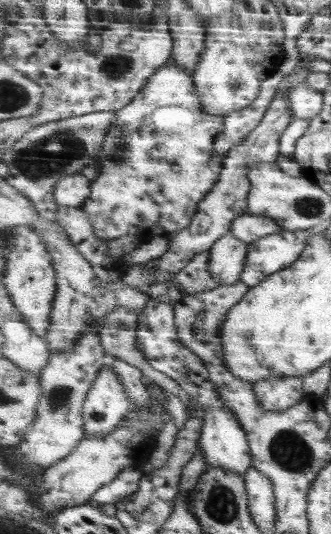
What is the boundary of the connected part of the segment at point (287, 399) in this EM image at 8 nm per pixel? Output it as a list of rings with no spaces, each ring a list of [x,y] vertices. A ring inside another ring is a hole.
[[[271,377],[256,383],[255,389],[265,411],[287,411],[307,397],[304,377]]]

